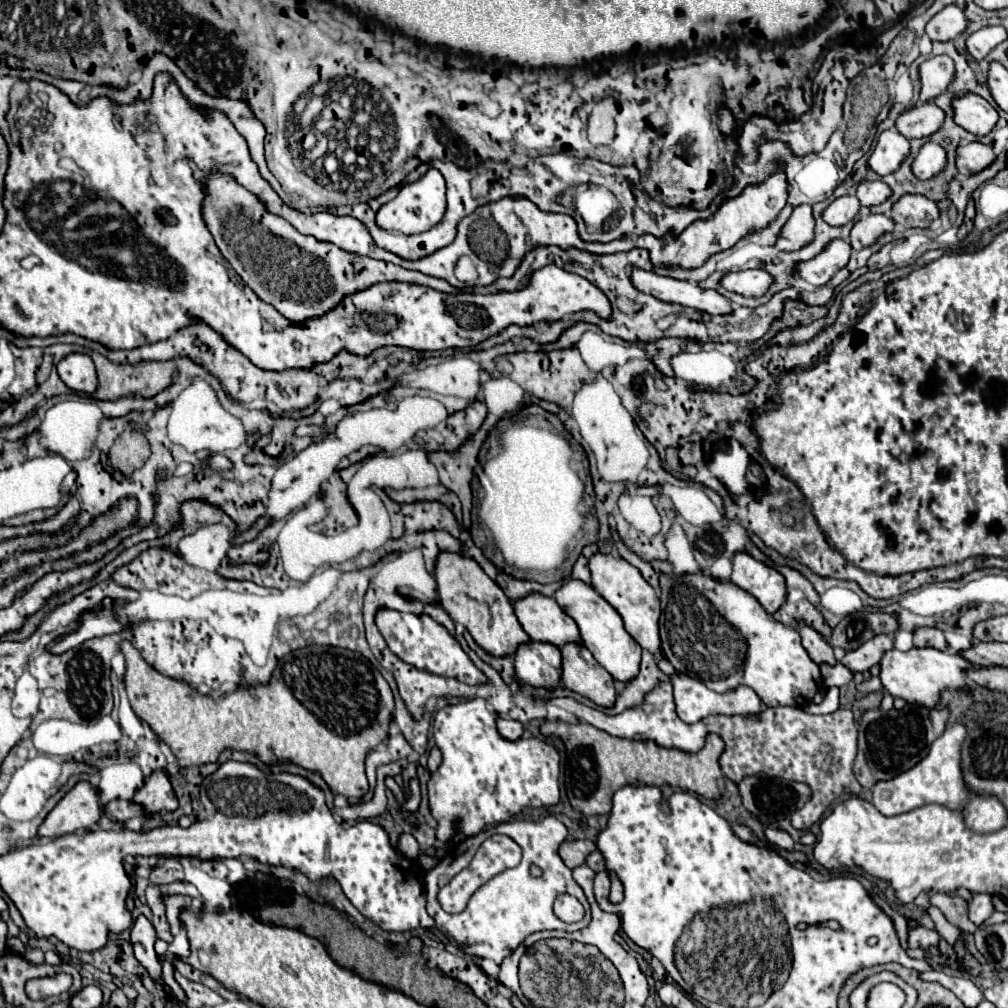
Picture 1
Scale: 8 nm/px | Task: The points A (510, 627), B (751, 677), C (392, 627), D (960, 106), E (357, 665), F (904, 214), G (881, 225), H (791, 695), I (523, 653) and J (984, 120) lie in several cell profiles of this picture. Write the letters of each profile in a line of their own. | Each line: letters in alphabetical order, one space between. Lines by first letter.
A
B H
C
D J
E
F
G
I

